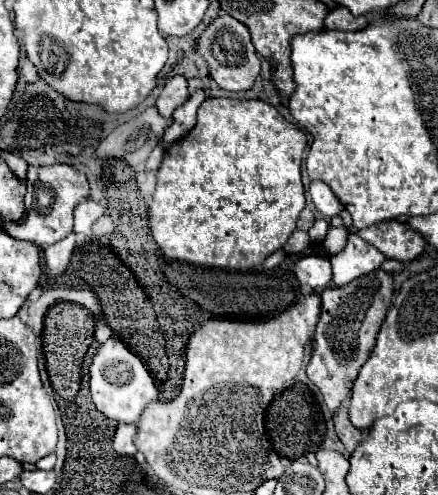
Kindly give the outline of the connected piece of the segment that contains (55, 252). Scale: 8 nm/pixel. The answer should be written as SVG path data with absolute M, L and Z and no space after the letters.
M70 233L66 239L62 239L62 241L58 241L58 243L44 249L48 279L58 277L68 269L68 263L70 263L70 257L72 257L75 246L75 234Z

